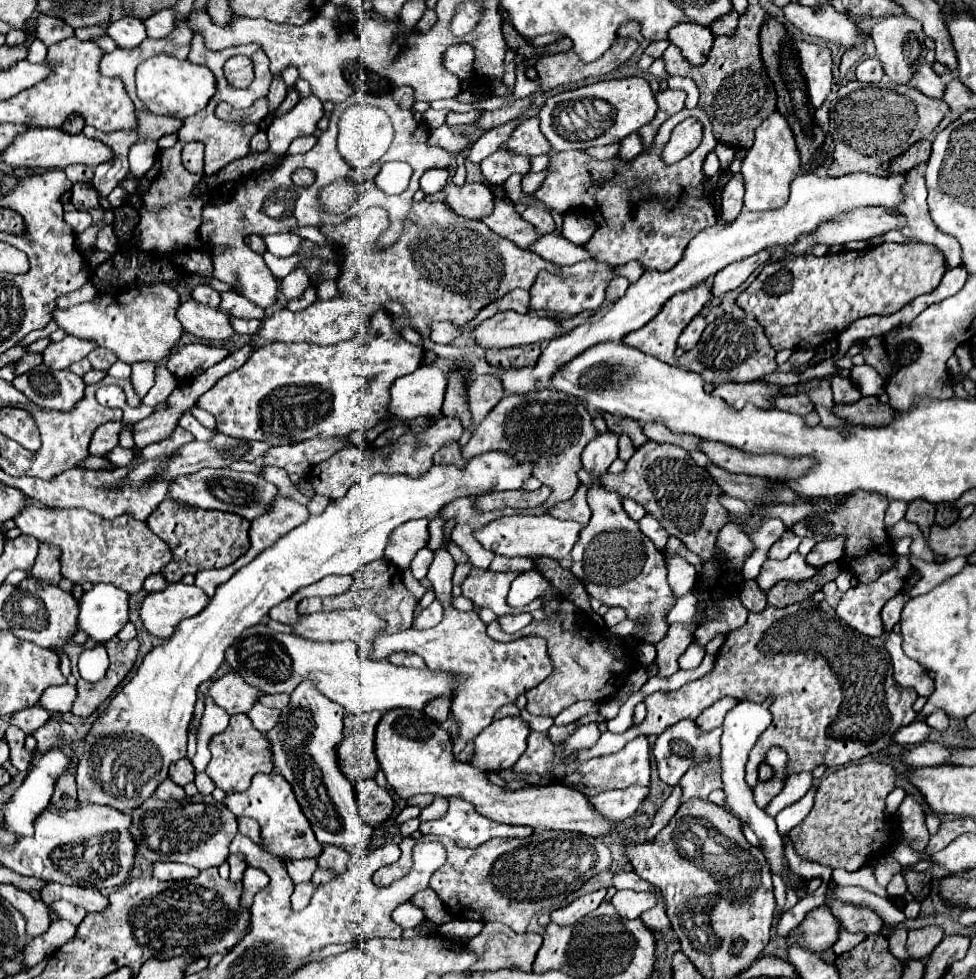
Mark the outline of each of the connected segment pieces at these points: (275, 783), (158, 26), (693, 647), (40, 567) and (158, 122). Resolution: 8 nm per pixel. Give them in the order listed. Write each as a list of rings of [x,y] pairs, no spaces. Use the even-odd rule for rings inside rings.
[[[269,773],[269,775],[255,775],[249,789],[243,793],[229,793],[223,801],[235,817],[253,817],[261,825],[261,837],[263,837],[263,849],[277,855],[279,859],[305,859],[305,857],[319,857],[323,847],[315,839],[315,833],[303,815],[293,787],[287,783],[287,779],[281,773]]]
[[[171,8],[161,10],[144,21],[147,37],[162,39],[174,29],[174,14]]]
[[[691,643],[691,645],[687,647],[687,651],[681,655],[679,667],[681,667],[681,669],[695,669],[695,667],[701,665],[703,655],[705,655],[705,649],[699,647],[697,643]]]
[[[39,545],[39,555],[35,559],[35,567],[31,571],[31,575],[43,583],[49,585],[59,585],[61,581],[61,573],[59,573],[59,551],[55,551],[55,547],[47,547],[47,545]]]
[[[139,113],[139,127],[137,131],[141,133],[141,139],[143,137],[149,137],[149,139],[159,139],[167,133],[177,133],[179,127],[183,125],[179,119],[175,117],[159,117],[159,115],[153,115],[153,113]]]

